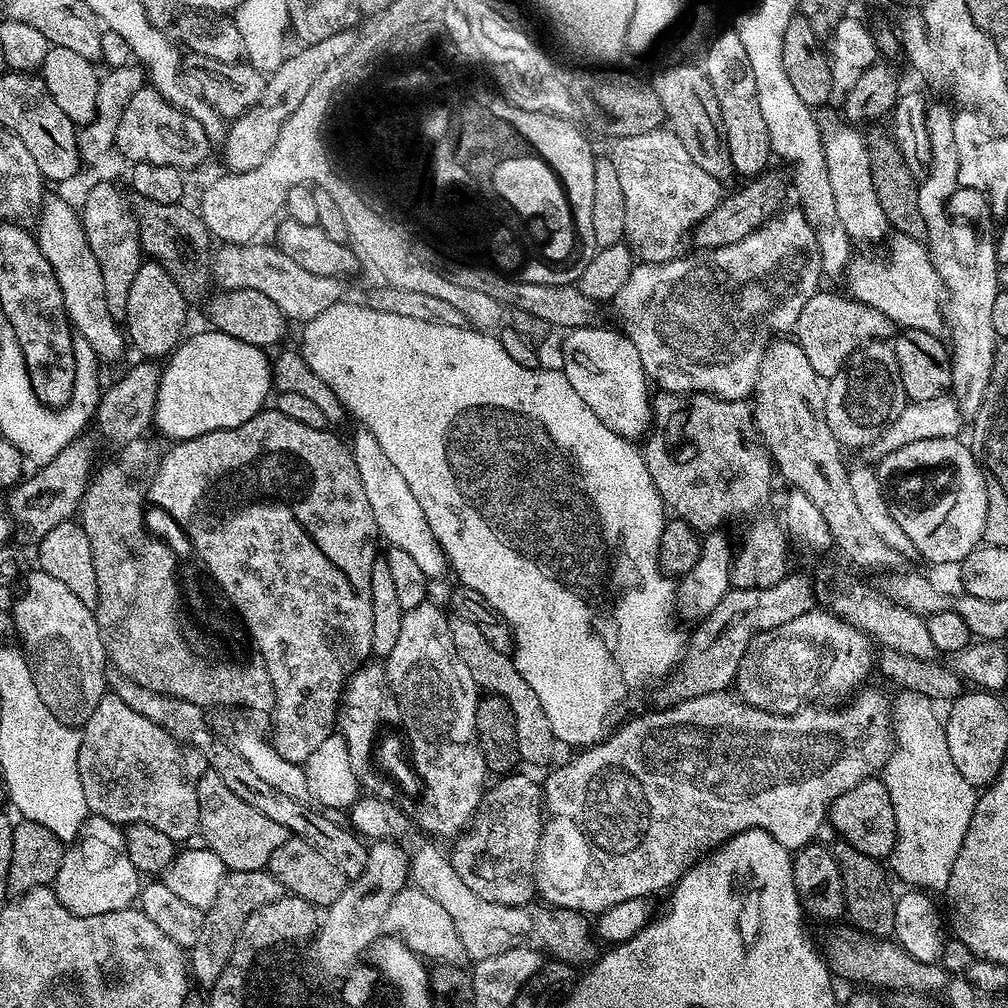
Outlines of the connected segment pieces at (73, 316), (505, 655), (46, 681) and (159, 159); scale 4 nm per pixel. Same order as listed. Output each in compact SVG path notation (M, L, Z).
M49 195L40 205L34 235L46 262L50 262L54 270L54 278L58 278L58 290L62 290L64 309L75 335L90 342L101 361L118 359L124 352L124 344L126 348L126 336L117 317L110 314L110 306L106 306L106 286L102 282L102 270L98 267L98 258L94 258L94 250L90 250L86 242L84 223L80 220L79 211L75 207L72 209L66 201Z
M449 619L450 638L454 638L454 650L458 650L458 658L466 662L470 669L470 678L474 678L477 689L493 696L500 696L510 706L514 714L514 730L518 730L518 754L521 761L528 764L553 763L552 755L558 749L558 741L554 730L550 730L550 721L546 718L546 710L542 710L542 702L538 702L538 694L526 686L526 678L518 674L515 659L508 652L499 652L486 642L486 634L473 620Z
M33 570L25 584L23 581L22 591L15 597L10 611L18 640L20 636L19 647L28 659L30 674L38 694L42 694L42 702L46 702L50 712L64 724L84 725L106 695L106 657L95 611L82 606L82 601L62 582L58 582L58 578L50 578L50 574L39 570Z
M145 86L138 90L138 94L134 94L134 98L130 98L122 114L122 122L118 122L114 148L129 162L185 166L184 164L198 163L210 149L210 141L194 118L166 102L166 98L162 98L155 88Z

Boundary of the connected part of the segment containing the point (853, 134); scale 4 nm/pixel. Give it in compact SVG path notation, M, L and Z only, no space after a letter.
M847 123L827 124L822 128L824 145L824 165L830 178L830 187L834 189L834 206L838 218L842 218L842 226L846 226L846 234L853 242L865 240L872 244L890 232L886 218L886 210L882 210L882 202L878 202L878 190L874 190L874 174L872 173L872 149L869 141L864 141L857 127Z

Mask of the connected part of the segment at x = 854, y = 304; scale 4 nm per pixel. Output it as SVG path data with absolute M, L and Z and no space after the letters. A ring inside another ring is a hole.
M821 290L814 294L814 298L810 298L810 302L806 302L806 306L802 306L802 314L798 314L794 329L795 343L802 346L802 354L806 354L810 366L814 366L814 374L822 378L837 376L861 346L869 344L871 340L891 337L894 332L894 325L886 314L866 306L861 300L844 296Z

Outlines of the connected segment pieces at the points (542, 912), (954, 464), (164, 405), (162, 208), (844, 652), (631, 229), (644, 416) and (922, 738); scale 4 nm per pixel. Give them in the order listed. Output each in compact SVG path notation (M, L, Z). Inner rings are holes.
M432 844L413 846L408 875L411 883L422 890L422 894L430 894L430 898L434 898L434 902L438 902L438 906L450 914L450 922L454 922L454 930L458 930L458 938L462 938L462 946L466 946L473 961L515 948L543 950L549 957L565 960L573 966L580 966L583 960L591 961L597 955L597 941L590 931L590 920L585 913L551 906L536 908L535 903L498 906L498 902L486 902L486 898L478 898L478 894L474 894L474 890L470 890L470 886L458 878L458 870L454 870L451 859L445 853L443 856Z
M951 436L910 442L902 450L879 457L875 465L894 522L914 542L916 556L932 564L959 565L984 539L988 509L984 472L972 456L971 447L962 441Z
M207 331L181 339L163 365L154 428L168 442L193 440L219 428L242 426L242 422L250 422L250 418L261 412L267 400L269 403L273 391L269 353L250 346L250 342L238 342L230 334Z
M136 196L131 201L132 213L136 215L136 221L138 222L141 253L145 257L151 258L155 263L161 264L170 274L170 278L174 278L174 282L178 286L178 290L182 290L185 300L195 302L199 296L201 298L207 297L213 287L214 260L210 255L210 248L208 252L208 243L210 243L208 227L201 222L199 211L192 209L191 212L185 204L184 202L179 202L172 205L162 205L142 196Z
M820 611L802 614L786 622L786 626L763 632L750 642L742 666L738 666L734 685L741 700L755 708L789 716L821 702L839 701L836 700L839 696L851 697L865 683L863 680L873 674L874 644L870 637L841 620L835 612ZM778 658L784 672L776 678L774 660ZM760 668L768 668L768 676L758 676Z
M668 128L618 139L611 146L608 158L614 162L626 201L627 243L643 263L664 264L677 259L685 238L721 203L723 183L698 166Z
M601 326L573 328L564 340L564 372L563 379L570 382L572 395L580 399L588 411L596 415L596 420L602 422L605 428L612 431L613 436L624 436L629 442L639 441L647 437L652 427L652 396L648 375L644 372L642 358L638 358L638 346L630 342L623 331Z
M901 691L899 695L891 705L894 747L882 769L896 819L896 849L890 868L897 881L905 880L913 889L940 894L950 882L950 870L954 858L958 858L962 838L966 838L978 792L958 774L958 766L950 758L941 717L936 717L937 705L922 694Z

